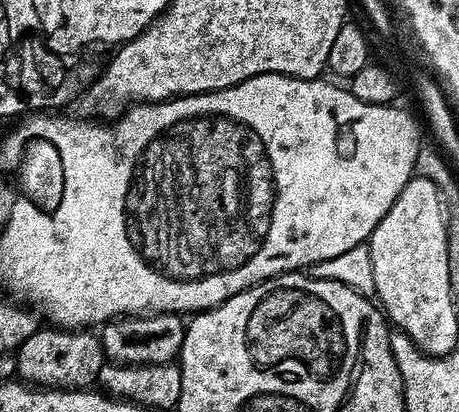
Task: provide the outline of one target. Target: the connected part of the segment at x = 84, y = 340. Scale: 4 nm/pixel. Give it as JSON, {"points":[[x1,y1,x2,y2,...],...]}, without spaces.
{"points":[[38,327,31,339,23,339,16,357,16,376,22,382,43,389,88,390,97,385,99,371,107,364,100,336,89,329]]}

